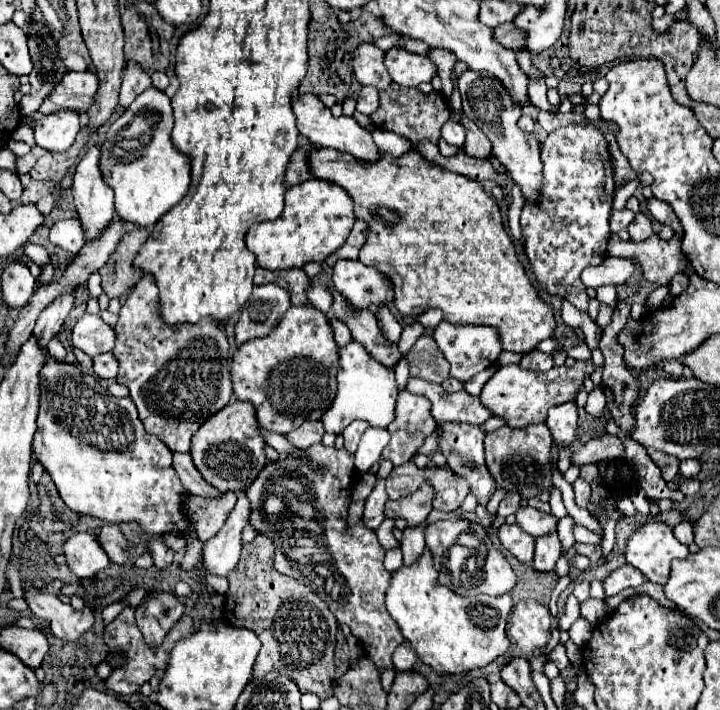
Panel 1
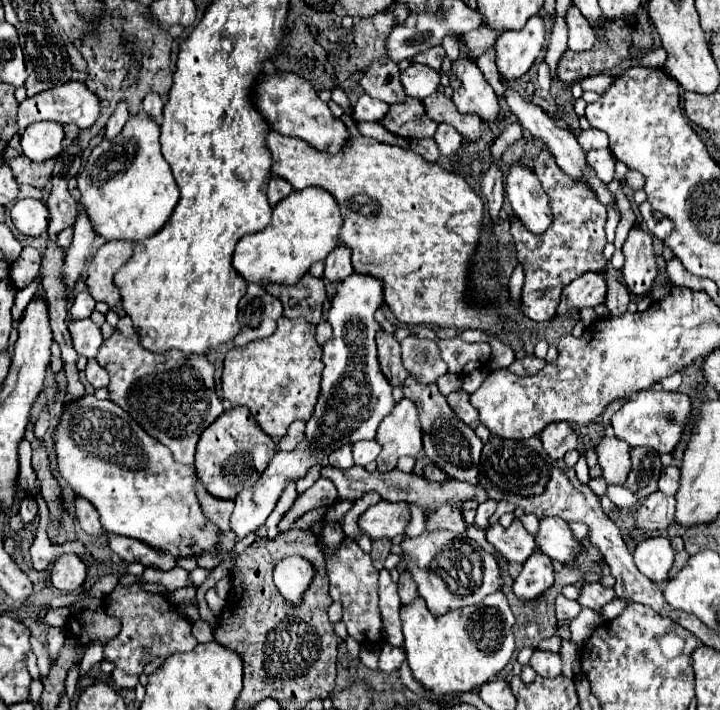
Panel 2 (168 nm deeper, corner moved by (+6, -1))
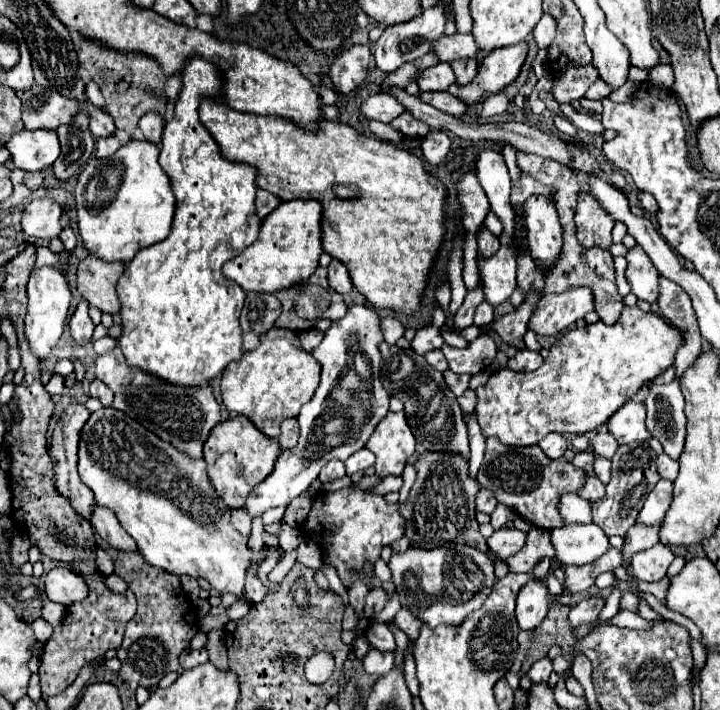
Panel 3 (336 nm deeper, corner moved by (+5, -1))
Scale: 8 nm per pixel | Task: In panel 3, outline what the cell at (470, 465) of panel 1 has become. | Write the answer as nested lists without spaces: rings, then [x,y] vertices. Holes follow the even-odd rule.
[[[381,343],[379,351],[383,355],[381,365],[381,383],[391,397],[397,397],[405,403],[407,423],[423,449],[429,451],[449,451],[469,457],[469,439],[467,425],[463,421],[463,411],[457,403],[457,397],[443,381],[443,373],[433,369],[425,357],[417,355],[413,349],[399,349],[397,345]]]

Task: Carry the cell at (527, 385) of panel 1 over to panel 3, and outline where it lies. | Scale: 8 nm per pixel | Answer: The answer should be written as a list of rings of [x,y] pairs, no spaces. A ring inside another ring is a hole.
[[[623,307],[617,323],[605,325],[597,321],[593,325],[575,327],[567,331],[549,349],[549,357],[533,373],[519,373],[511,369],[499,369],[489,381],[477,389],[477,419],[485,437],[497,437],[503,445],[529,447],[537,445],[547,433],[583,435],[603,425],[621,405],[625,405],[645,381],[653,381],[663,373],[675,357],[681,345],[681,333],[655,313],[643,313],[639,307]]]

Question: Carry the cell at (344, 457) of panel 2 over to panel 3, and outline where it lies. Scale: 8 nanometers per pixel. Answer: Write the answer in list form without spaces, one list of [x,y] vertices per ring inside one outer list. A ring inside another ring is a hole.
[[[333,459],[333,461],[329,461],[329,463],[321,469],[319,481],[321,481],[321,483],[329,483],[329,481],[333,481],[333,479],[341,479],[343,475],[345,475],[345,465],[343,465],[341,461]]]

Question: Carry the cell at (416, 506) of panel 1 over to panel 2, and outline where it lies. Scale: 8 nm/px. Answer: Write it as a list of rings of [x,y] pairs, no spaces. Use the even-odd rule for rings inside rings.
[[[378,501],[376,505],[368,507],[360,515],[358,525],[370,539],[378,539],[378,537],[392,539],[394,535],[404,535],[408,521],[410,521],[408,503],[404,503],[404,501],[398,501],[398,503]]]

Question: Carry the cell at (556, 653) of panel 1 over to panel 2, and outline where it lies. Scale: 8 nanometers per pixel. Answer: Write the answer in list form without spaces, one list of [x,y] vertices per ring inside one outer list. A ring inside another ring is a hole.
[[[534,651],[530,665],[540,677],[558,677],[562,673],[562,659],[560,653],[552,651]]]

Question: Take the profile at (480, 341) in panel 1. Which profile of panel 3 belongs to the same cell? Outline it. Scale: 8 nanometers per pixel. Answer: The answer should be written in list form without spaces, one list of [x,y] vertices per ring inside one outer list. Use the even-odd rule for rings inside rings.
[[[481,335],[475,341],[471,341],[465,349],[443,345],[441,351],[445,353],[451,371],[475,375],[493,363],[497,355],[497,345],[489,335]]]

